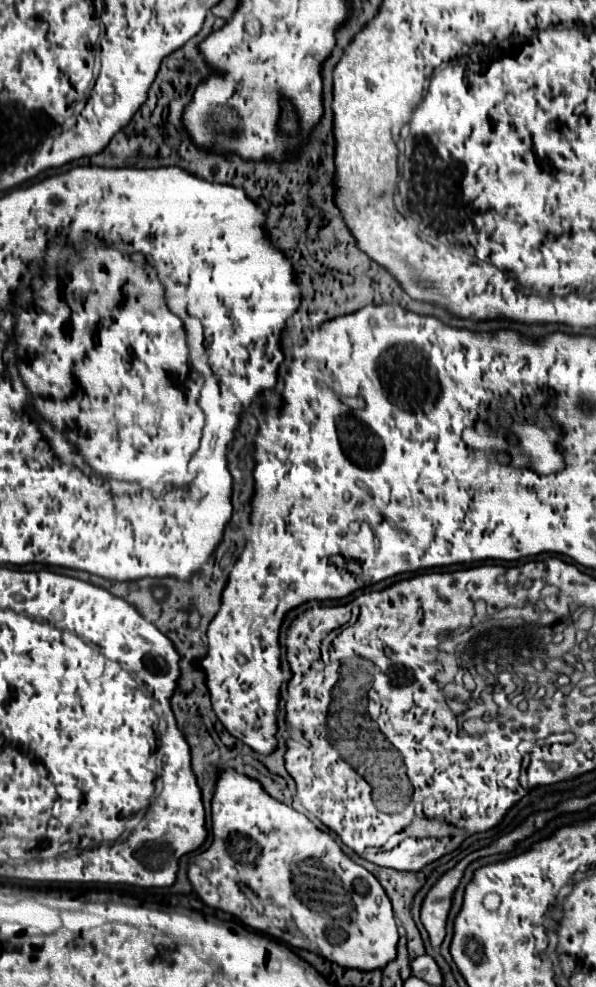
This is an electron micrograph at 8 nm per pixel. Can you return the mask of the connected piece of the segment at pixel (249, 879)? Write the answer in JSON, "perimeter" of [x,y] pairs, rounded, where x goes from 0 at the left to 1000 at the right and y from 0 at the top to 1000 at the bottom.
{"perimeter":[[[374,778],[367,780],[364,792],[361,792],[361,802],[357,802],[357,811],[354,811],[354,827],[357,827],[357,853],[347,861],[337,861],[334,865],[324,865],[320,873],[317,873],[317,881],[314,881],[314,890],[324,898],[324,902],[331,904],[331,909],[341,912],[347,918],[374,924],[391,926],[394,930],[408,932],[411,938],[441,944],[448,948],[458,948],[485,958],[495,960],[512,960],[522,963],[576,981],[599,981],[599,983],[629,983],[629,981],[643,981],[649,975],[656,975],[666,969],[666,938],[663,938],[663,930],[659,930],[659,922],[656,922],[656,914],[643,902],[643,898],[636,896],[636,892],[612,881],[609,877],[602,877],[599,873],[592,873],[586,867],[579,867],[579,863],[572,861],[572,857],[559,851],[559,847],[545,841],[535,841],[512,825],[485,819],[482,815],[475,815],[471,811],[455,809],[445,798],[438,796],[435,790],[398,782],[394,778]]]}

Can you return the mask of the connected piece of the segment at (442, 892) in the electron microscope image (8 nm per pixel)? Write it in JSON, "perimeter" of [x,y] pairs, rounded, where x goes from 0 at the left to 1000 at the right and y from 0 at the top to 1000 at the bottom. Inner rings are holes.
{"perimeter":[[[787,867],[777,873],[770,873],[760,881],[750,881],[716,904],[716,908],[706,914],[706,934],[720,946],[720,954],[730,963],[737,963],[743,950],[747,950],[747,932],[757,920],[757,906],[770,896],[770,890],[777,886],[777,879],[787,871],[800,867]]]}

